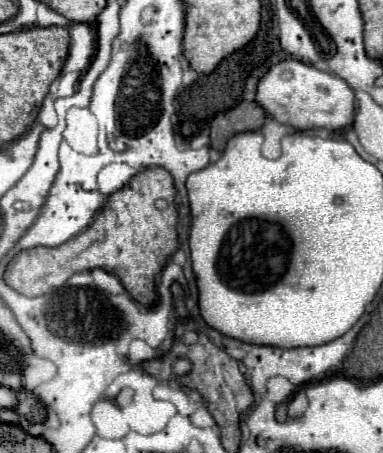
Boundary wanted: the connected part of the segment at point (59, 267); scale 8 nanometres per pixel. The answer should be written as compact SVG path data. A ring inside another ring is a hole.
M146 168L138 172L128 182L128 186L110 194L108 204L94 218L92 226L88 226L82 234L56 248L36 246L32 250L16 254L4 272L4 282L24 296L42 296L54 288L60 288L76 272L102 268L118 276L126 292L136 302L146 306L152 304L156 298L156 276L162 272L166 260L174 254L174 250L178 250L178 234L174 232L174 218L178 222L174 196L174 180L164 168ZM156 200L168 200L166 208L158 208Z

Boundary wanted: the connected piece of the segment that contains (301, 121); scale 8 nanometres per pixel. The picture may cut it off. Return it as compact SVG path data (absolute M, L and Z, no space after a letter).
M286 58L260 78L256 88L256 102L280 124L292 128L326 128L344 130L354 122L354 90L338 76L318 70L312 64Z

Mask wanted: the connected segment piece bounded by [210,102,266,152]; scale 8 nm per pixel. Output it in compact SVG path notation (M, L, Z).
M240 102L238 106L226 112L220 112L210 122L210 148L216 152L222 152L232 134L260 130L264 120L266 120L266 114L256 102Z

